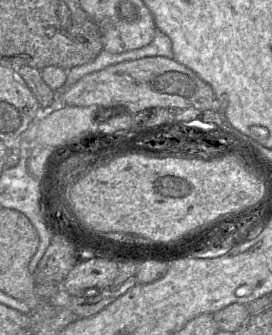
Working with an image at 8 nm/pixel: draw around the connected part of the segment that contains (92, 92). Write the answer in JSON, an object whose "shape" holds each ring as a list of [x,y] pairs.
{"shape":[[[163,56],[144,57],[136,60],[123,61],[110,65],[102,70],[90,73],[79,79],[69,88],[63,88],[59,93],[59,104],[80,107],[110,107],[115,110],[115,116],[129,113],[134,115],[148,108],[163,107],[199,110],[219,110],[219,102],[216,99],[212,87],[202,80],[194,71],[173,58]]]}

